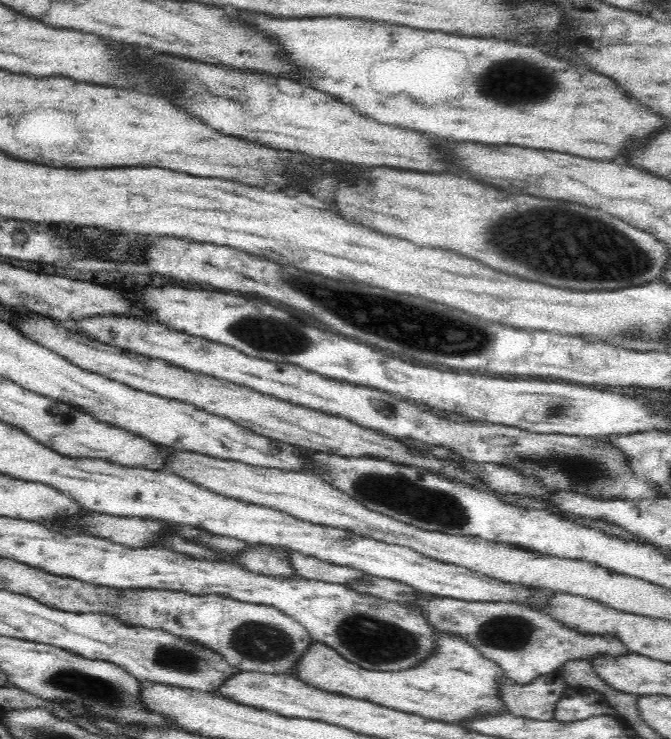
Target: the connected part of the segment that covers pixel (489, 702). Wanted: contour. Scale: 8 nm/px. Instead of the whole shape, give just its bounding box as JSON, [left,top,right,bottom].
[297,631,505,723]

